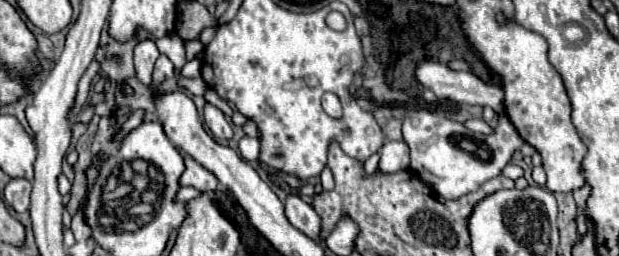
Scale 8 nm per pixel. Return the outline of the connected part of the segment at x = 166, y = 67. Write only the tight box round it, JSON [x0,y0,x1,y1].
[153,55,175,83]

